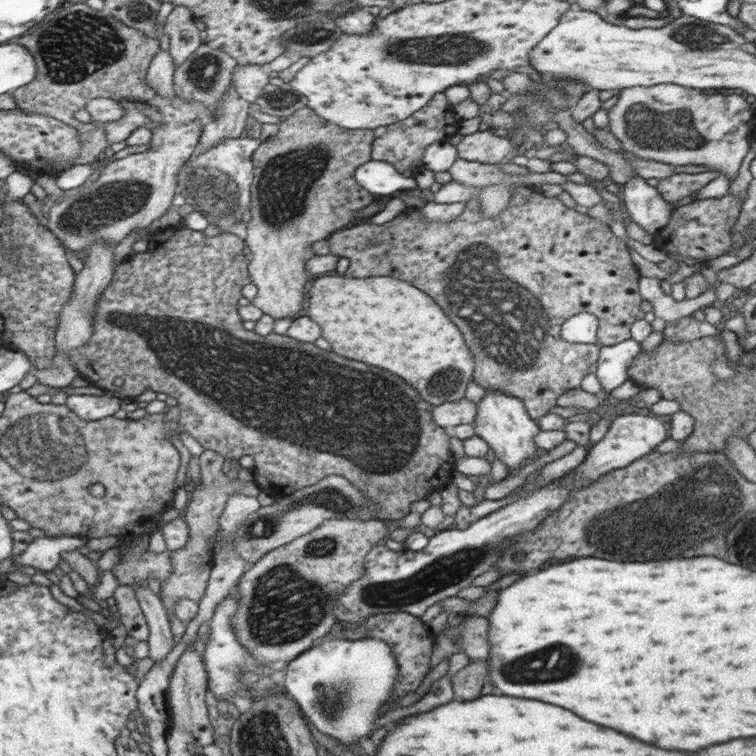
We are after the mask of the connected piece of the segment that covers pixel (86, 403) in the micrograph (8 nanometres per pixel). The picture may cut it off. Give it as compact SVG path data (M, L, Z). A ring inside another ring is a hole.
M68 394L65 405L74 410L79 418L96 421L114 415L120 409L122 401L108 395Z

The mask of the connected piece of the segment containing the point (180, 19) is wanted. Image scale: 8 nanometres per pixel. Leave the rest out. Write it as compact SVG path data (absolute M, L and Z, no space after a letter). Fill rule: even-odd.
M175 6L166 18L164 29L169 36L169 52L175 67L186 62L186 58L203 44L196 20L197 17L186 6Z

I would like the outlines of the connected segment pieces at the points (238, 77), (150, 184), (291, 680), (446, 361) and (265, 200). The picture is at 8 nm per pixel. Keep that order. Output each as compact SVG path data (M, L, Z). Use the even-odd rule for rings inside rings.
M259 64L237 65L232 73L232 86L249 103L256 102L268 83L268 71Z
M177 96L170 100L156 97L153 104L160 113L160 117L156 118L160 126L152 130L149 149L110 160L98 169L93 178L78 188L66 191L64 197L49 209L45 226L62 240L66 248L82 252L94 242L108 242L110 246L116 246L139 228L162 222L180 186L176 180L178 172L199 143L202 128L211 112L198 101L184 102Z
M330 638L302 651L280 673L287 694L299 704L314 728L350 746L372 734L382 704L387 703L398 678L398 663L392 646L382 639Z
M322 276L314 280L308 295L308 317L322 328L322 336L332 344L332 350L336 354L398 374L414 390L418 390L422 400L430 402L433 407L443 402L458 402L458 399L463 398L474 372L473 355L466 348L460 330L428 294L410 286L405 280L396 280L392 276Z
M302 107L279 123L279 130L254 151L252 160L258 160L253 166L253 181L250 185L251 203L249 211L251 221L247 222L245 244L250 248L248 272L257 288L257 296L252 300L263 315L274 320L296 319L303 309L304 288L311 277L306 271L306 261L312 258L313 242L327 239L332 233L341 230L352 222L356 214L374 201L374 195L366 192L355 181L355 170L371 159L371 146L375 140L375 129L350 130L317 115L310 107ZM282 140L282 148L276 142ZM296 140L296 146L288 142Z

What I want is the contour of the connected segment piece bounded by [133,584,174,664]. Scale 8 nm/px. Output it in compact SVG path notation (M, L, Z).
M140 584L133 586L150 628L150 636L146 640L150 648L149 657L154 660L155 664L158 664L166 658L166 655L174 647L170 621L158 594L148 587L140 586Z

